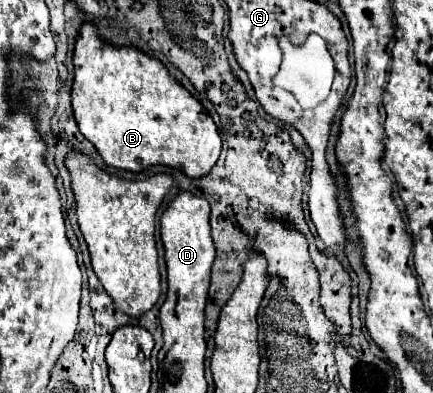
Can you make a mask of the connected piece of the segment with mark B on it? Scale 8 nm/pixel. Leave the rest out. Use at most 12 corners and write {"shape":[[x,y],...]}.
{"shape":[[83,25],[71,103],[107,165],[199,179],[215,121],[157,59]]}

